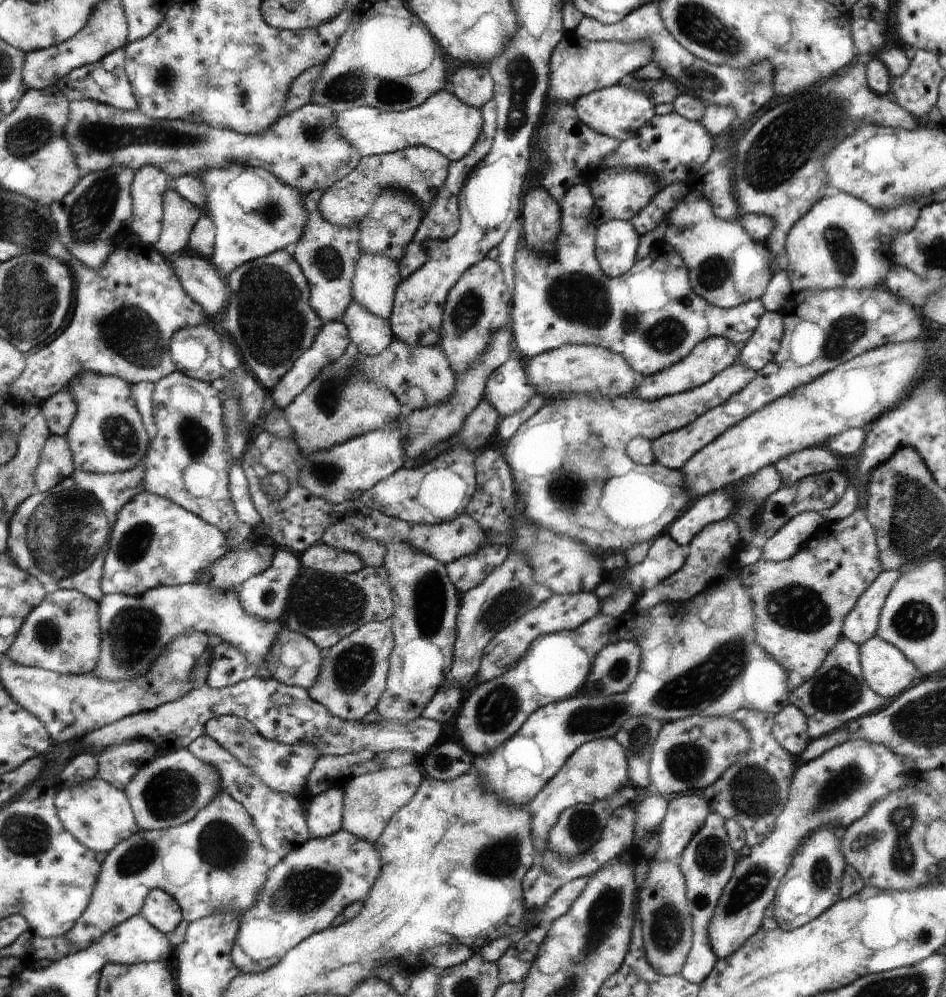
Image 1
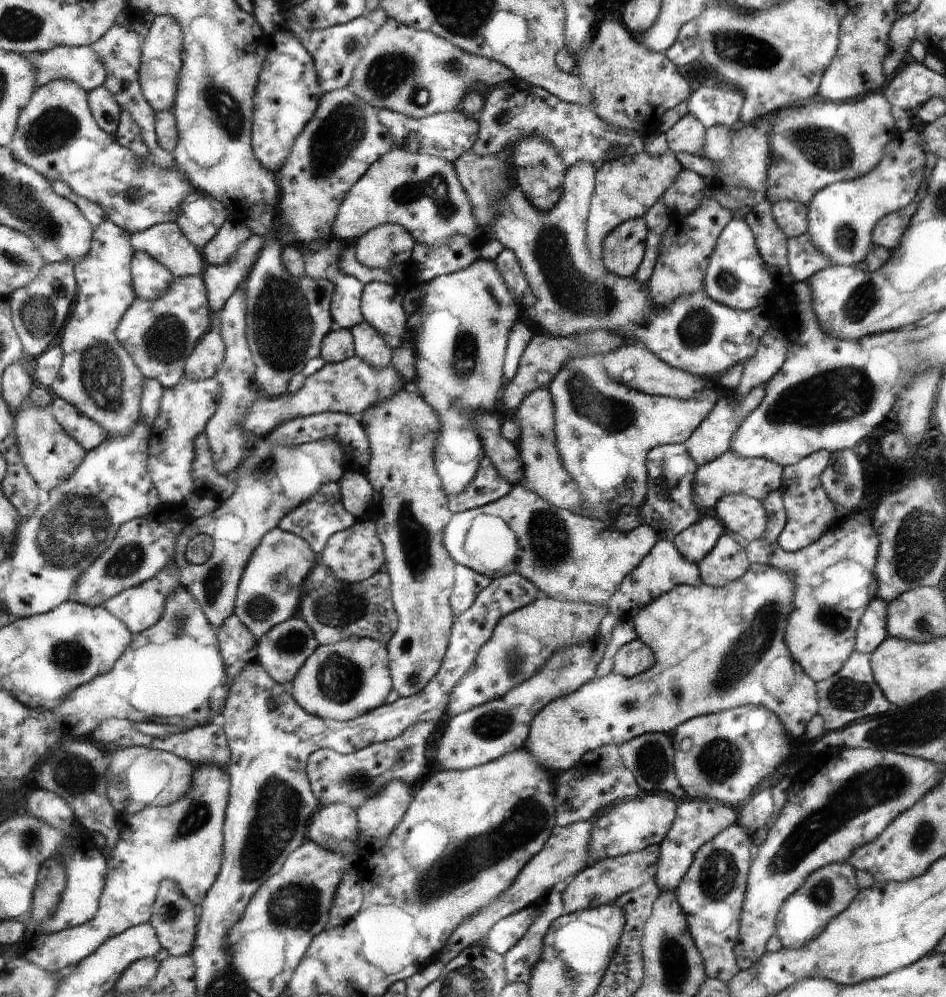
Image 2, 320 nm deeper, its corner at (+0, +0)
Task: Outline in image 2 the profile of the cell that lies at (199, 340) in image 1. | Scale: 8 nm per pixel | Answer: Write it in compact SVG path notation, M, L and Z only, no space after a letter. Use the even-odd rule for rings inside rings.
M212 321L210 332L195 346L186 362L186 376L189 379L206 380L214 378L226 358L226 346L221 334L221 322Z

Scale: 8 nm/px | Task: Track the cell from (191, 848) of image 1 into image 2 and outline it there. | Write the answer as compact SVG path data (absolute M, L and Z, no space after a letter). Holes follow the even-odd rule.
M204 763L203 765L196 764L194 778L191 782L190 790L180 797L178 801L171 802L170 805L153 807L147 806L142 812L131 815L129 818L123 820L124 826L122 831L122 838L120 838L119 843L113 850L113 856L109 860L109 865L111 866L111 872L109 873L107 888L103 894L103 900L101 901L101 909L96 915L94 920L87 922L85 925L80 925L77 927L72 927L57 933L48 933L46 936L40 938L36 943L31 944L25 951L25 955L28 960L31 960L34 964L41 967L46 967L47 969L53 970L55 973L67 972L70 969L77 967L83 960L94 954L102 945L110 941L111 938L121 935L123 932L130 930L132 927L150 923L152 920L153 905L155 900L155 893L157 887L168 879L176 881L183 893L195 904L201 904L203 898L207 896L207 892L210 890L211 886L215 884L216 877L218 876L219 870L221 869L221 862L223 859L223 826L225 823L226 809L229 803L230 796L230 785L231 780L229 774L226 772L226 768L219 767L218 765L213 765L212 763Z

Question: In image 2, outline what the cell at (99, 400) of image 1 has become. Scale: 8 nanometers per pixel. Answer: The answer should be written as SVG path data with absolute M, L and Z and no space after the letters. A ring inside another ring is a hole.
M112 220L95 229L91 252L75 266L80 279L80 300L62 343L65 350L63 369L51 388L56 397L66 399L106 427L111 432L110 437L127 435L142 419L148 379L119 337L124 317L133 302L140 300L133 281L132 263L136 250L131 240L132 233Z

